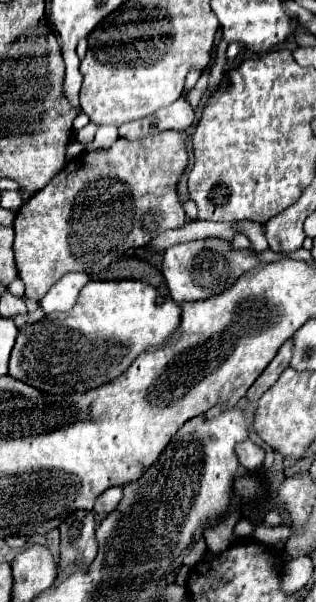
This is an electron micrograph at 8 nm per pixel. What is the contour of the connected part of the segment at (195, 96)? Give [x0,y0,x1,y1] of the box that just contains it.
[188,46,217,109]

